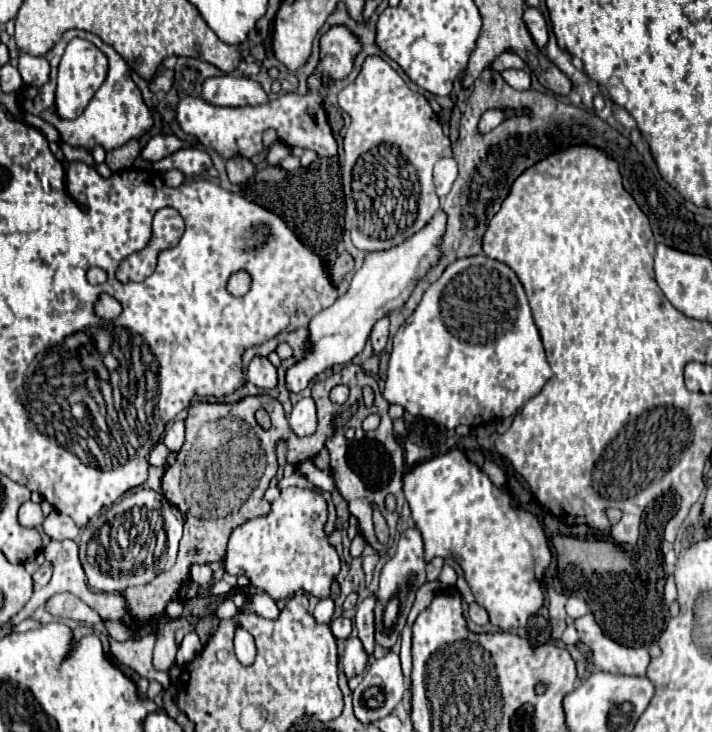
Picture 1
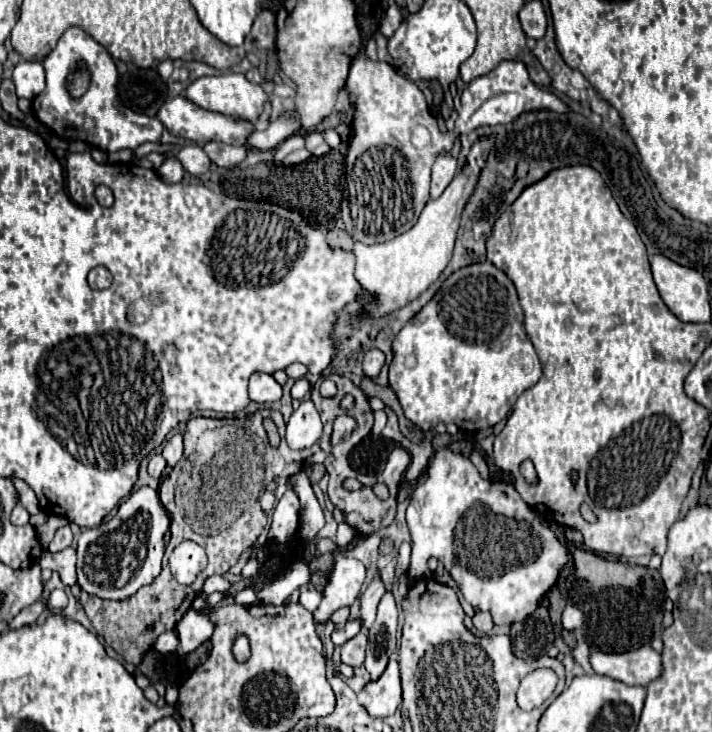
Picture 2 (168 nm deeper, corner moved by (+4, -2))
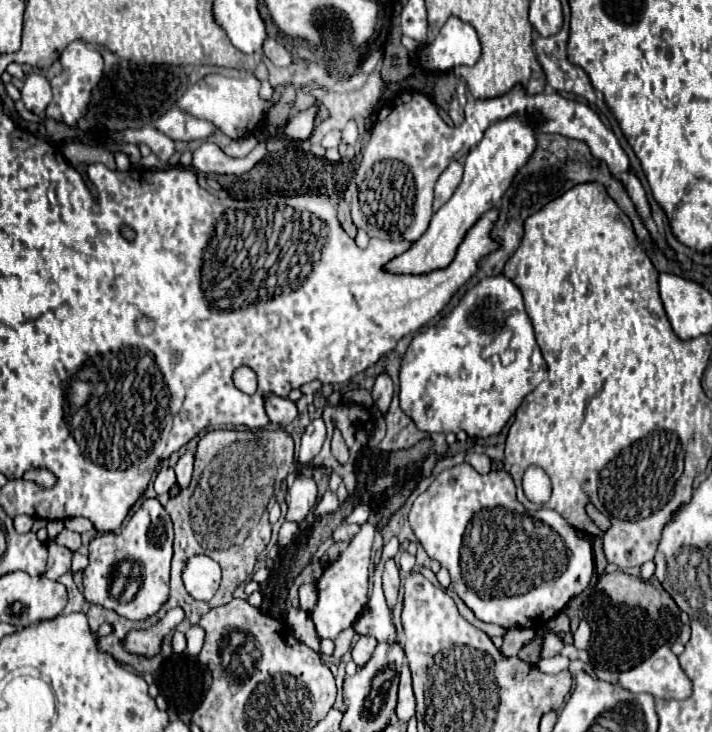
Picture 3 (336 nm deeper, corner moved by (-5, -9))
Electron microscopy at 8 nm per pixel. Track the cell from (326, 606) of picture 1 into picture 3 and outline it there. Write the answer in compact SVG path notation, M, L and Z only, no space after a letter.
M302 584L300 586L300 608L306 610L306 612L312 612L316 602L318 602L316 586L314 584Z

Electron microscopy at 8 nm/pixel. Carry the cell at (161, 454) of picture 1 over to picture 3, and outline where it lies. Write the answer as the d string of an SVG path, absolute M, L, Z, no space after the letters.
M162 468L154 480L154 490L158 494L164 494L172 488L172 484L176 482L176 476L174 476L174 470L172 468Z

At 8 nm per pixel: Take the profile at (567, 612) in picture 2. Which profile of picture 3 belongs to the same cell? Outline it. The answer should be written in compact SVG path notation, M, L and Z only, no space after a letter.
M580 618L578 630L574 632L574 646L576 648L586 648L588 640L590 640L590 626L588 626L588 622L584 618Z

